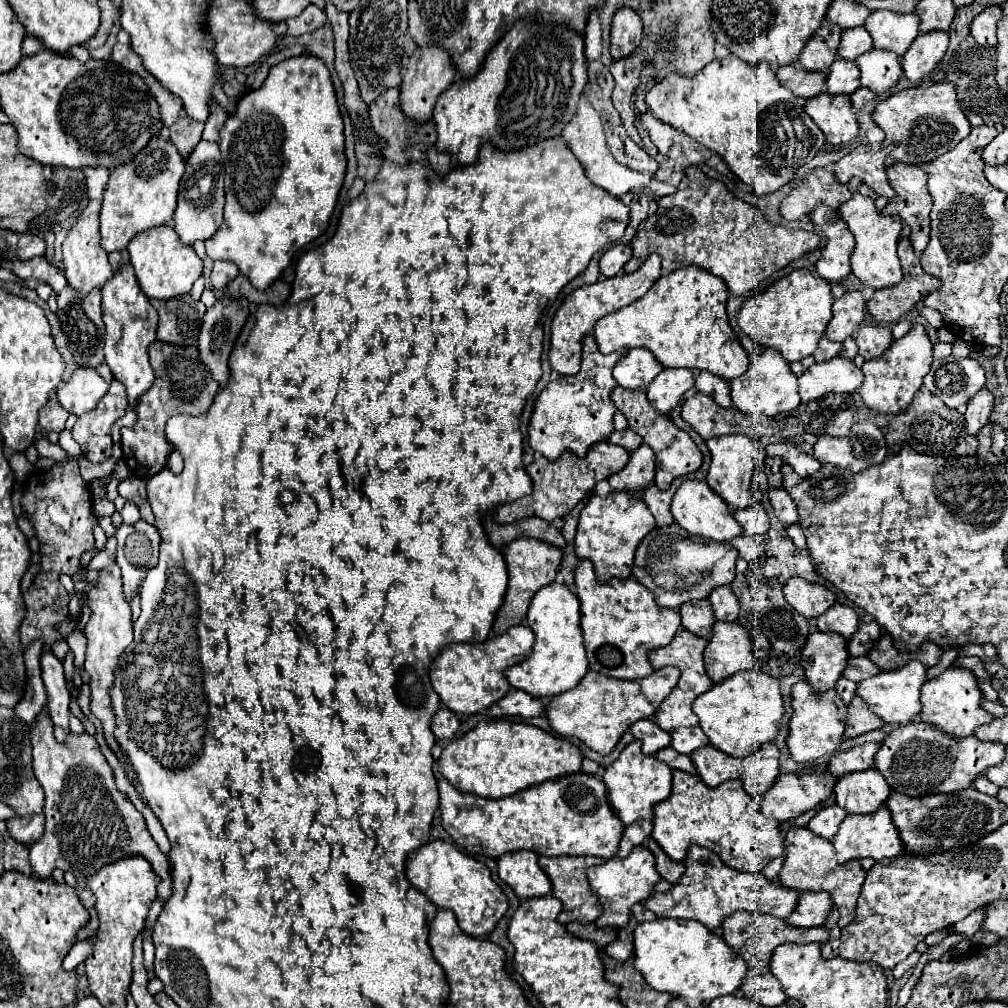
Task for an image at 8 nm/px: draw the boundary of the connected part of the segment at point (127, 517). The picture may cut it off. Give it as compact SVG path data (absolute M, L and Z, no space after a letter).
M126 503L126 505L124 505L124 509L120 511L120 515L122 515L122 521L124 521L126 525L134 525L134 523L140 519L138 507L136 507L134 503Z

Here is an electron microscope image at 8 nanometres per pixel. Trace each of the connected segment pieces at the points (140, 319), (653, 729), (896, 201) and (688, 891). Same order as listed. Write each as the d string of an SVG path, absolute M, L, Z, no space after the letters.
M132 265L120 267L108 283L102 287L102 319L106 325L106 343L104 343L104 357L112 371L112 375L124 383L128 393L128 411L124 417L120 417L111 427L111 436L114 444L121 442L120 427L130 427L136 421L134 407L138 403L140 393L146 393L148 387L154 381L152 367L148 363L148 345L152 339L156 339L156 325L158 325L158 313L150 305L148 297L142 293Z
M640 719L630 727L632 735L642 743L644 755L654 755L660 749L668 747L670 733L664 733L652 719Z
M890 163L886 167L886 173L888 173L888 181L894 189L894 197L888 201L888 205L884 207L884 215L898 215L906 225L910 225L912 229L912 247L914 247L914 253L920 255L928 241L930 241L930 209L932 209L932 197L928 193L928 187L926 187L926 171L922 167L916 167L916 165L906 165L906 163Z
M648 837L646 847L652 851L656 859L656 869L664 879L680 879L676 885L672 885L666 893L654 893L642 905L650 909L656 917L682 917L682 919L696 919L702 925L706 925L710 931L718 929L722 925L722 919L738 909L752 911L754 915L774 915L778 919L786 919L796 903L798 903L798 891L786 891L780 887L778 881L768 881L764 875L752 875L752 873L740 873L722 863L722 859L712 853L710 849L692 845L688 849L688 855L684 863L676 863L666 857L666 853L660 849L660 845Z

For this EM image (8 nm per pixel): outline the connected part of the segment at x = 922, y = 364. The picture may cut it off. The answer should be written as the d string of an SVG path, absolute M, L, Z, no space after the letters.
M916 323L912 329L898 341L890 345L884 355L878 359L870 359L862 365L864 383L858 389L864 405L878 413L902 413L914 399L916 391L922 387L924 375L930 371L932 365L932 341L924 329L924 325Z

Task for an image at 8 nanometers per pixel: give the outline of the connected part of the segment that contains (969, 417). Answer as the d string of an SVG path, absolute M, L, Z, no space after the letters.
M982 389L980 393L976 393L976 397L972 397L972 401L968 401L968 409L964 413L966 419L966 431L976 437L976 433L990 423L990 411L994 405L994 397L988 389Z

